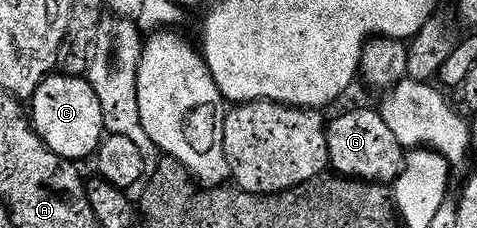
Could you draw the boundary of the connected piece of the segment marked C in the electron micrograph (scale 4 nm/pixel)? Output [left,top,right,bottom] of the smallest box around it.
[28,73,105,161]

